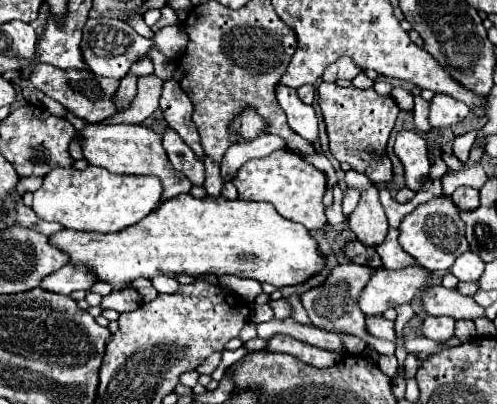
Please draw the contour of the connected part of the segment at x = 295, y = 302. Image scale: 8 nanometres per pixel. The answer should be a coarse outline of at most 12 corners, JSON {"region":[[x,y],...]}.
{"region":[[289,295],[291,319],[301,325],[311,325],[299,295]]}

